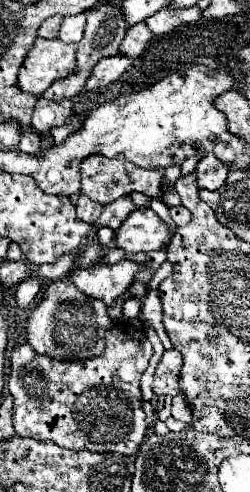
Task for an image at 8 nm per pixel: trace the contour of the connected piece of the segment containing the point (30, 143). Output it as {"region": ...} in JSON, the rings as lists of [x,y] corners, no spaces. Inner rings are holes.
{"region":[[[25,130],[23,134],[21,134],[21,142],[19,142],[19,150],[21,152],[27,152],[27,154],[35,154],[37,150],[41,150],[41,138],[39,138],[39,134],[37,132],[33,132],[33,130]]]}

